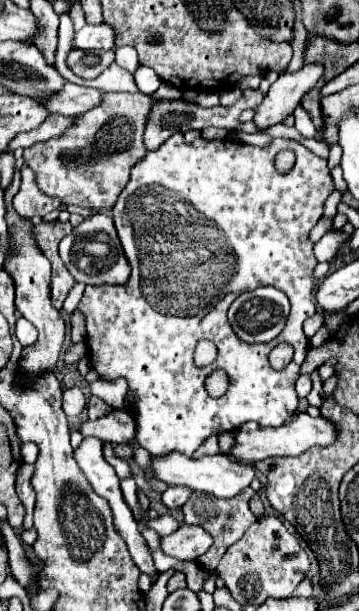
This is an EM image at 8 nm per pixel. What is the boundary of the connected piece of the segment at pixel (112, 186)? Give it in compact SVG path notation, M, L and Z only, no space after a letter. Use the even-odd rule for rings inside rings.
M144 95L144 111L136 111L136 113L84 113L84 115L76 117L74 127L68 129L62 137L28 147L24 151L24 163L34 171L40 191L44 195L60 199L62 205L78 205L84 209L92 209L94 213L112 211L118 195L122 193L122 189L126 187L126 183L130 179L132 165L146 155L146 147L142 143L142 133L144 133L146 117L148 117L152 103L154 103L154 99L150 95Z

